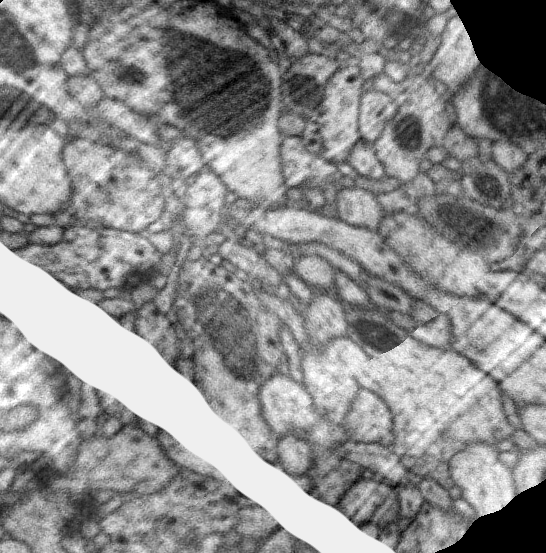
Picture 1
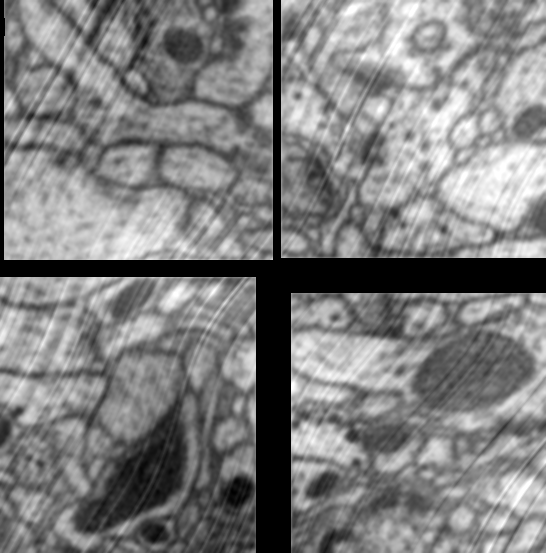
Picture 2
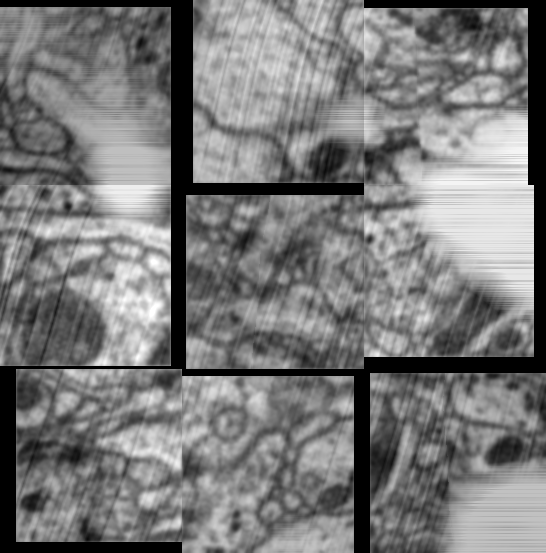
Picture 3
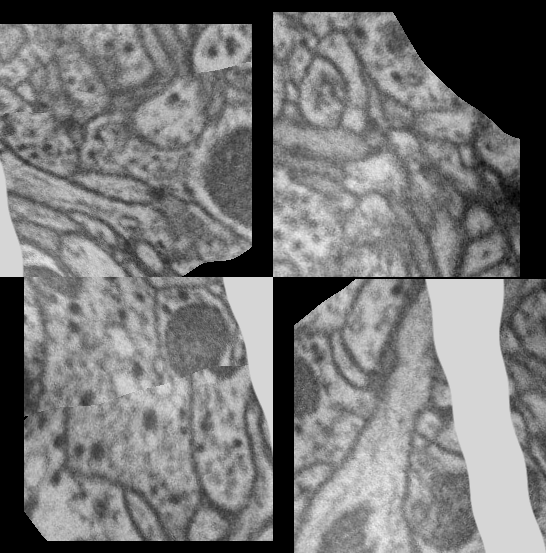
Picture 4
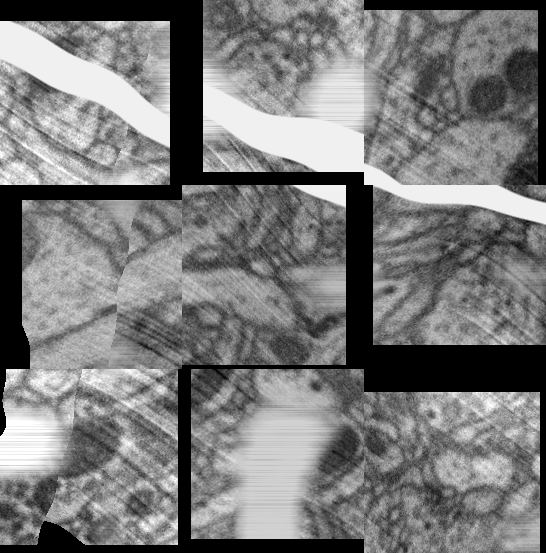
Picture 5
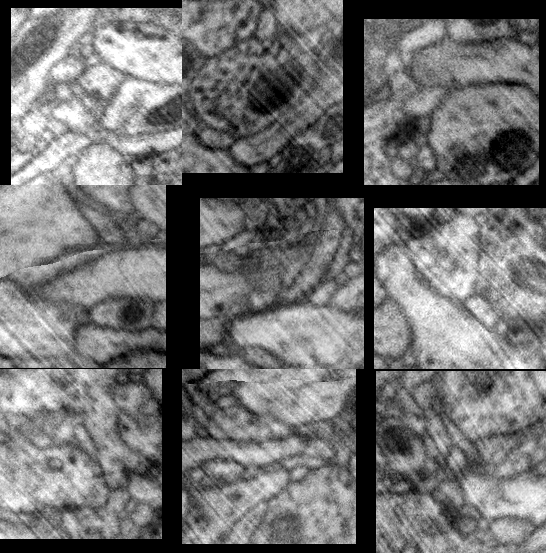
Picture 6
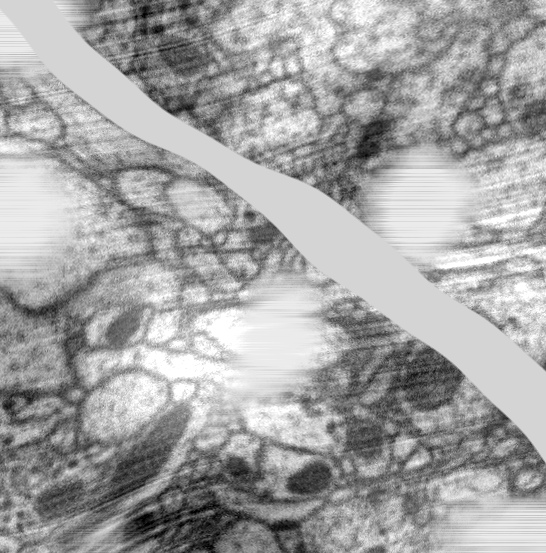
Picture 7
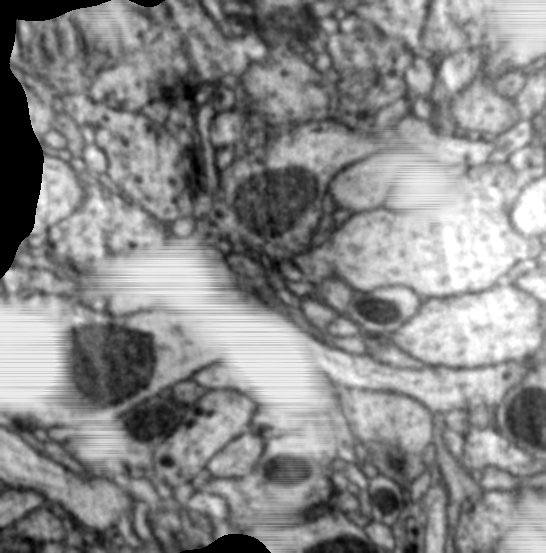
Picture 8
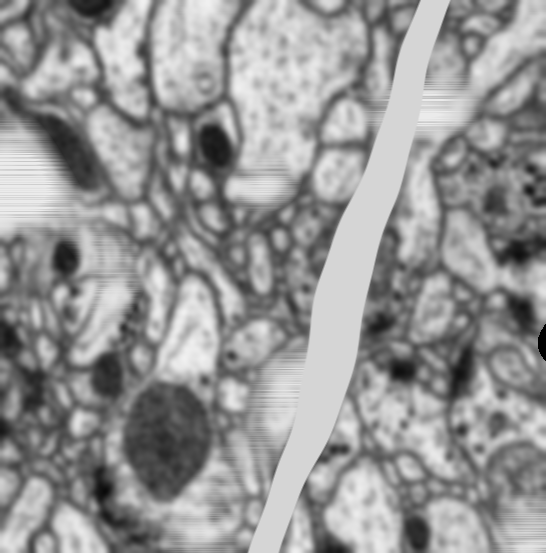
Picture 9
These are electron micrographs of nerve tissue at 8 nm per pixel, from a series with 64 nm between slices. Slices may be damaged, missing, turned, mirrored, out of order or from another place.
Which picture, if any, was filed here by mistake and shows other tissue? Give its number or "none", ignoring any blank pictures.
4

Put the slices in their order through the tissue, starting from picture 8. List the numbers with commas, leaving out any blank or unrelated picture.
8, 1, 9, 2, 3, 7, 6, 5

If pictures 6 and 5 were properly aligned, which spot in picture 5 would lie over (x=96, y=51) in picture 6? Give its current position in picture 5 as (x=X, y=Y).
(x=259, y=391)

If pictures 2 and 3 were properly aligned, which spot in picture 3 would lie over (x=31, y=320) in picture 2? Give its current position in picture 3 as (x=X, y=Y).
(x=237, y=150)

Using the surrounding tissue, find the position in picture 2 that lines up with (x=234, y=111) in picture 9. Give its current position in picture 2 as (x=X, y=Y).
(x=99, y=290)

